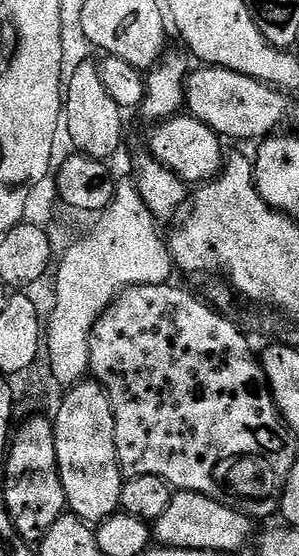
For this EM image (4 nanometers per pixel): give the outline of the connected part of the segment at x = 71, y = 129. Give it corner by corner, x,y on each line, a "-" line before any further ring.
93,60
83,61
76,67
75,77
65,85
65,133
71,136
78,152
95,161
110,162
110,157
119,149
123,141
123,117
119,106
111,104
109,91
99,78
98,64

